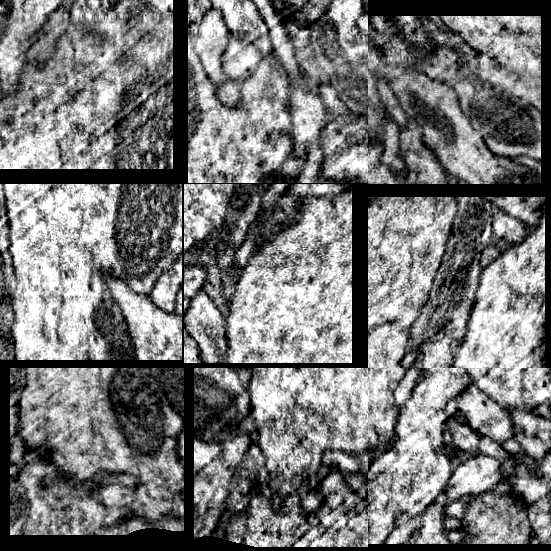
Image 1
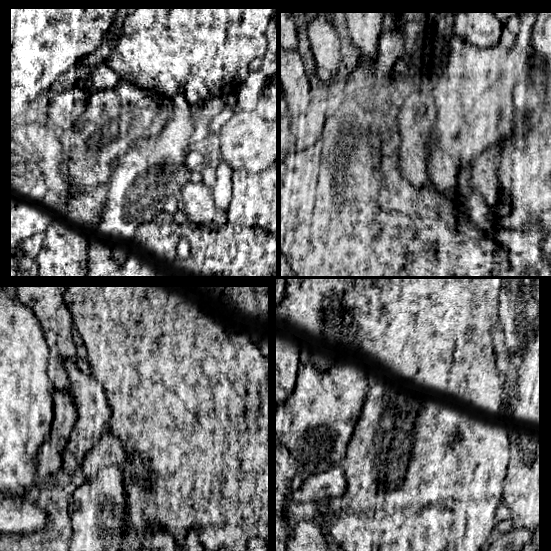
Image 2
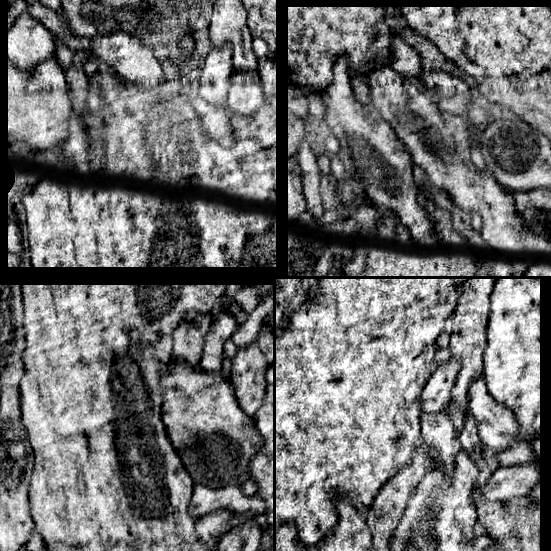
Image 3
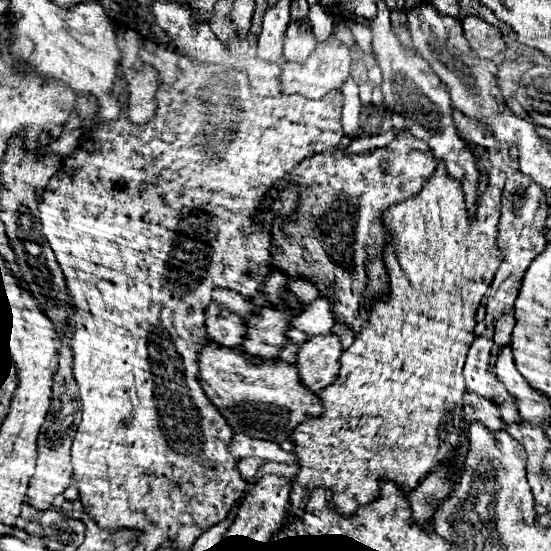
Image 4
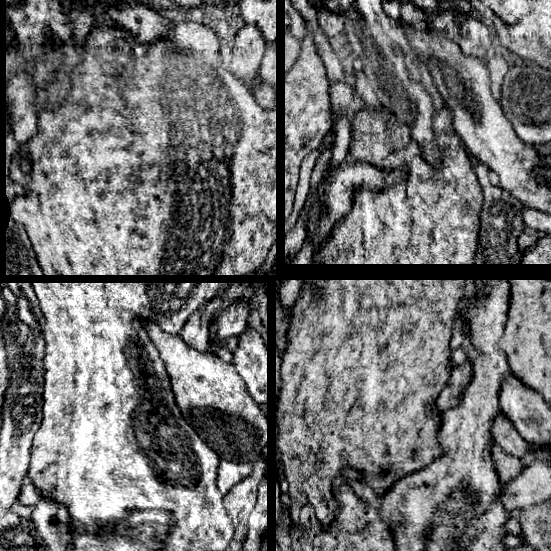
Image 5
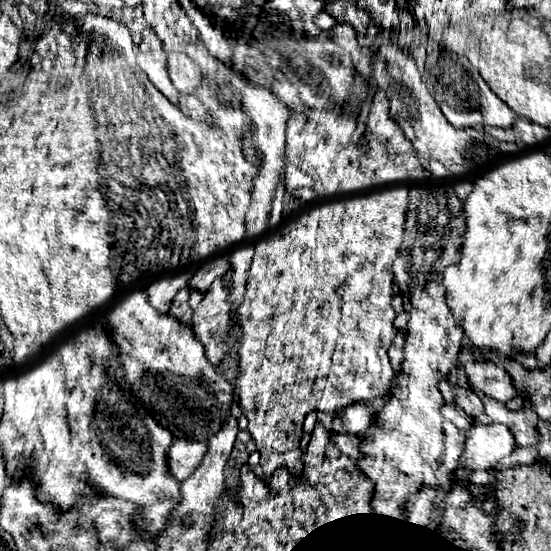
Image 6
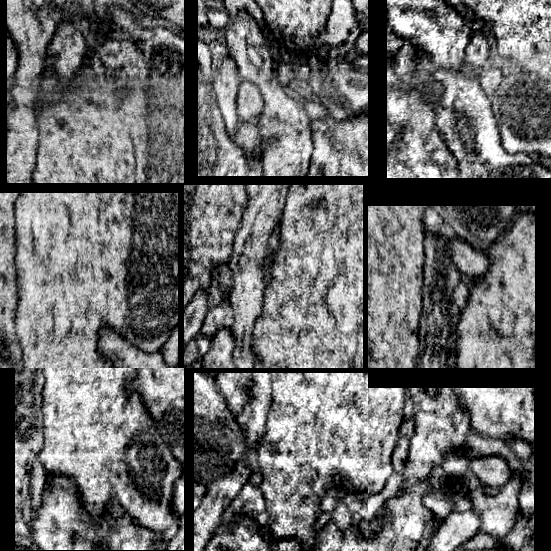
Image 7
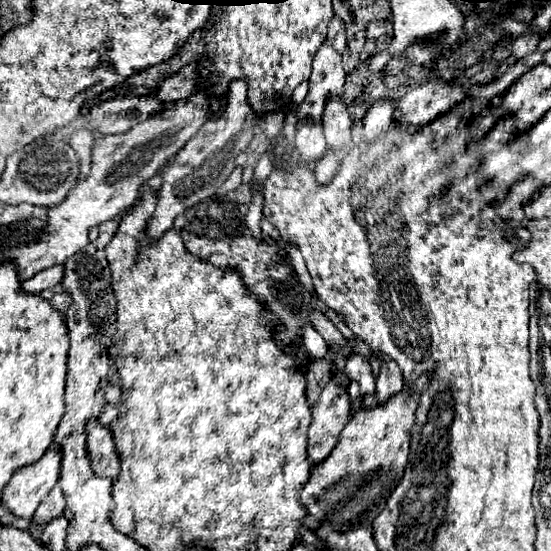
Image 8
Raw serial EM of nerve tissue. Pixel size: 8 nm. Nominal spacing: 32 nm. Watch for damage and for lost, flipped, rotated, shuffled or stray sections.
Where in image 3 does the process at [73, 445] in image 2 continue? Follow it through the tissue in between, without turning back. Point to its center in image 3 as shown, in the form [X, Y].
[434, 397]

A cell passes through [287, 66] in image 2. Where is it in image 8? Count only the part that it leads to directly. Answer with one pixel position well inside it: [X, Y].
[336, 127]

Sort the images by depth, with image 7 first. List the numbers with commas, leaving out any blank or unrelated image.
7, 6, 1, 5, 8, 3, 4, 2

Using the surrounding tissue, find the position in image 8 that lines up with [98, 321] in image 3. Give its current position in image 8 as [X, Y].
[462, 355]

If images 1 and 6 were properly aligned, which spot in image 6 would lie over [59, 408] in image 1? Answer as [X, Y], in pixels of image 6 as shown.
[38, 438]

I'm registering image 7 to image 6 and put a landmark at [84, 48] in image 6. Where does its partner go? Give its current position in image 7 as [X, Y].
[151, 62]

